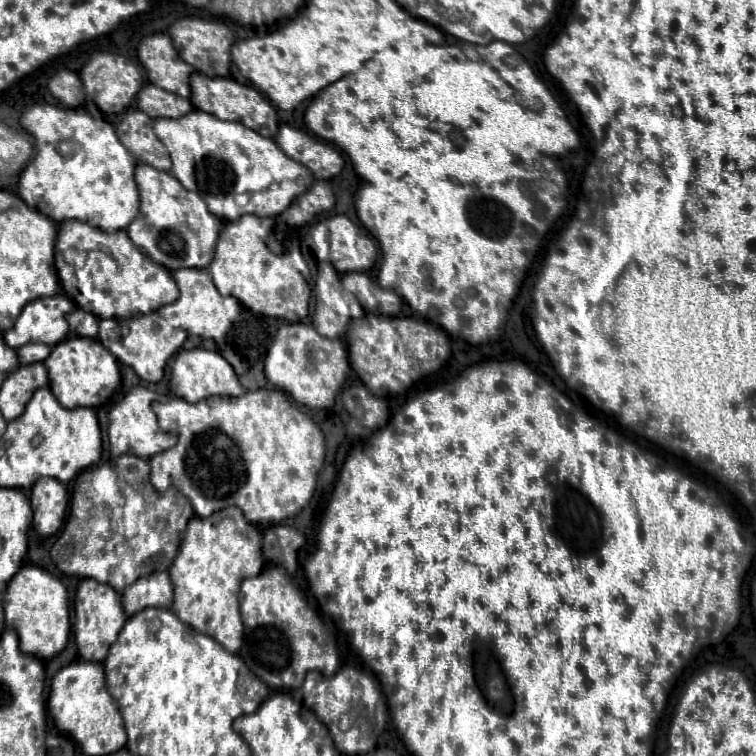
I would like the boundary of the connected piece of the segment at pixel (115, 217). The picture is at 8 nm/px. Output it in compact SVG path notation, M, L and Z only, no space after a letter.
M32 105L22 113L20 125L36 141L36 153L20 173L20 181L18 181L18 193L28 207L44 213L56 223L62 223L66 219L78 219L108 233L128 229L130 221L138 213L138 203L140 203L138 189L134 183L134 167L136 161L139 163L140 161L118 141L111 123L104 118L93 118L84 109Z

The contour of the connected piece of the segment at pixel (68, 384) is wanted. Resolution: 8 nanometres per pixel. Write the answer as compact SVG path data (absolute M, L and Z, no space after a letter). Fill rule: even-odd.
M68 337L52 347L52 353L44 361L44 365L50 377L50 391L66 409L98 407L114 393L114 389L120 383L118 361L98 339Z

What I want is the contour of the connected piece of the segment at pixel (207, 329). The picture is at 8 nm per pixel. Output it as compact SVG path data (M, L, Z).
M178 269L172 273L178 289L180 289L180 297L158 309L158 313L172 325L172 327L182 327L192 335L200 335L206 339L214 339L220 341L226 337L226 333L230 331L234 319L240 315L240 303L234 297L222 297L218 293L218 289L212 283L212 277L206 269Z

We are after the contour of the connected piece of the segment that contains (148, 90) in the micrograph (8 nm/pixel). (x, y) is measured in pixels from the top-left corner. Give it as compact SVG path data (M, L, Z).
M146 83L138 93L138 109L150 115L152 119L182 117L192 111L192 103L190 99L178 97L176 93L170 93L152 83Z

